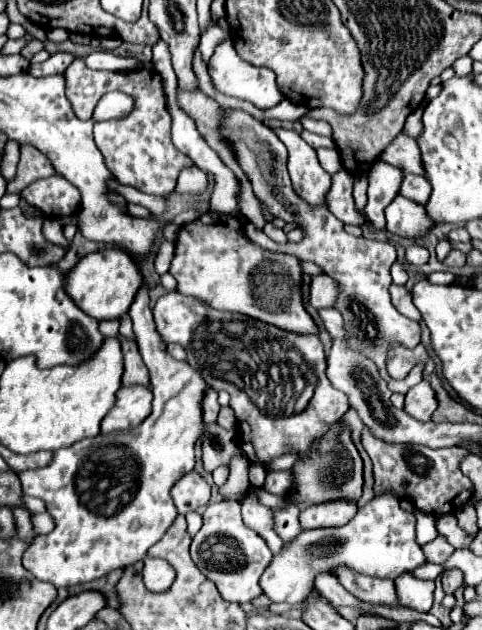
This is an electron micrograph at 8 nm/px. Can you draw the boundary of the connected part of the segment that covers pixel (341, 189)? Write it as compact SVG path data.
M339 170L333 174L333 184L331 184L331 200L329 200L329 210L345 224L355 224L363 226L363 216L357 212L355 202L353 202L353 176L347 174L345 170Z

